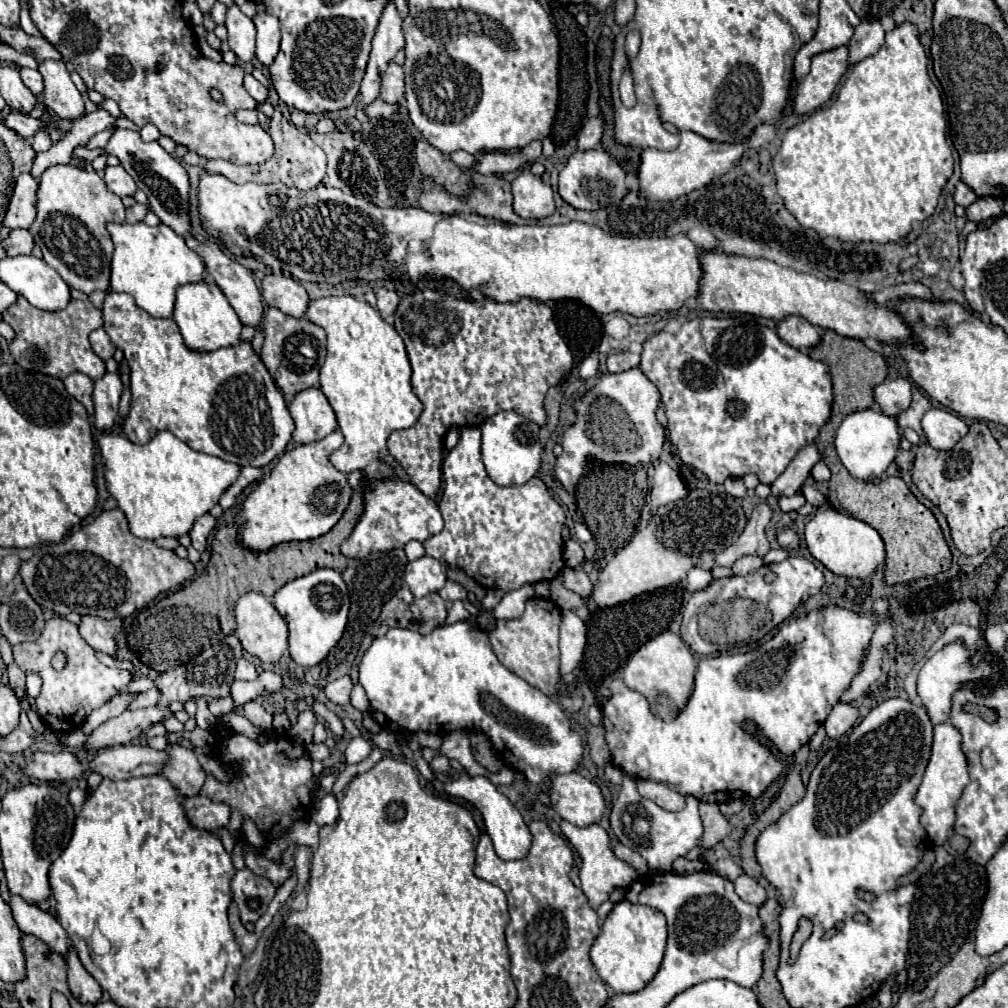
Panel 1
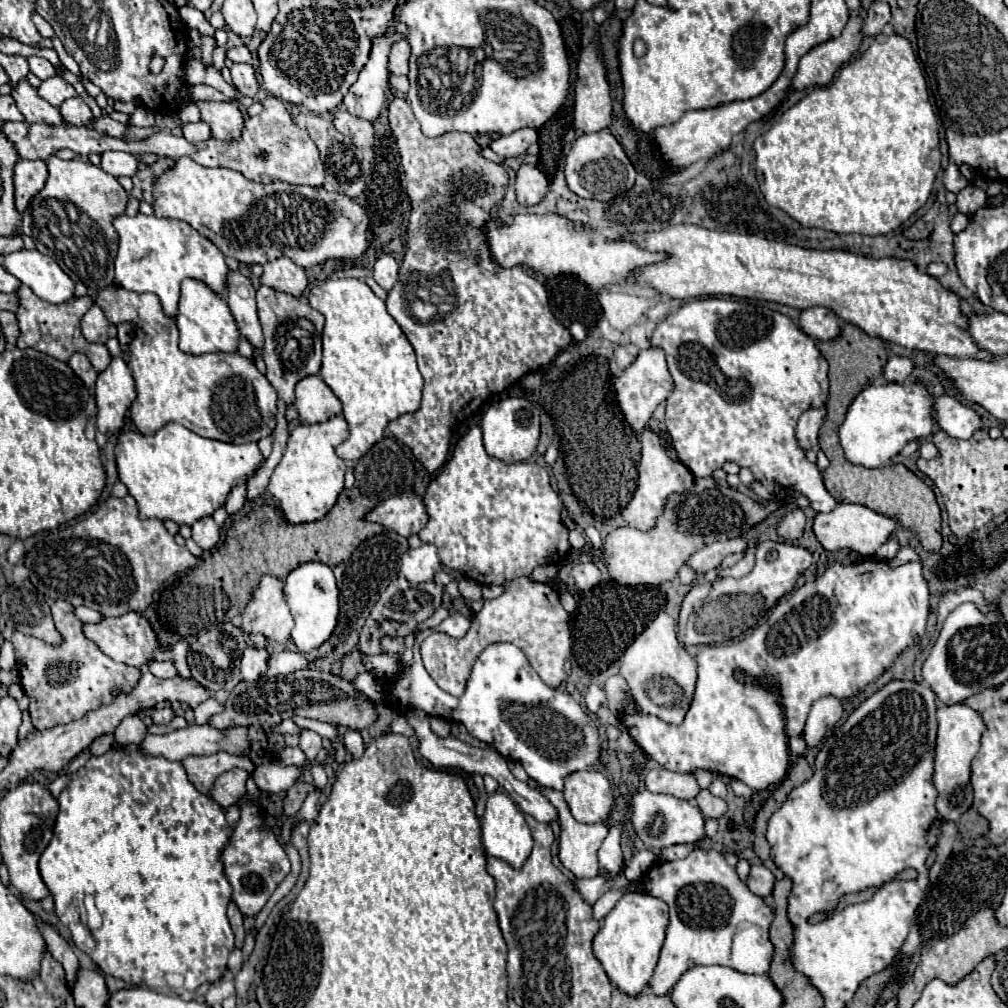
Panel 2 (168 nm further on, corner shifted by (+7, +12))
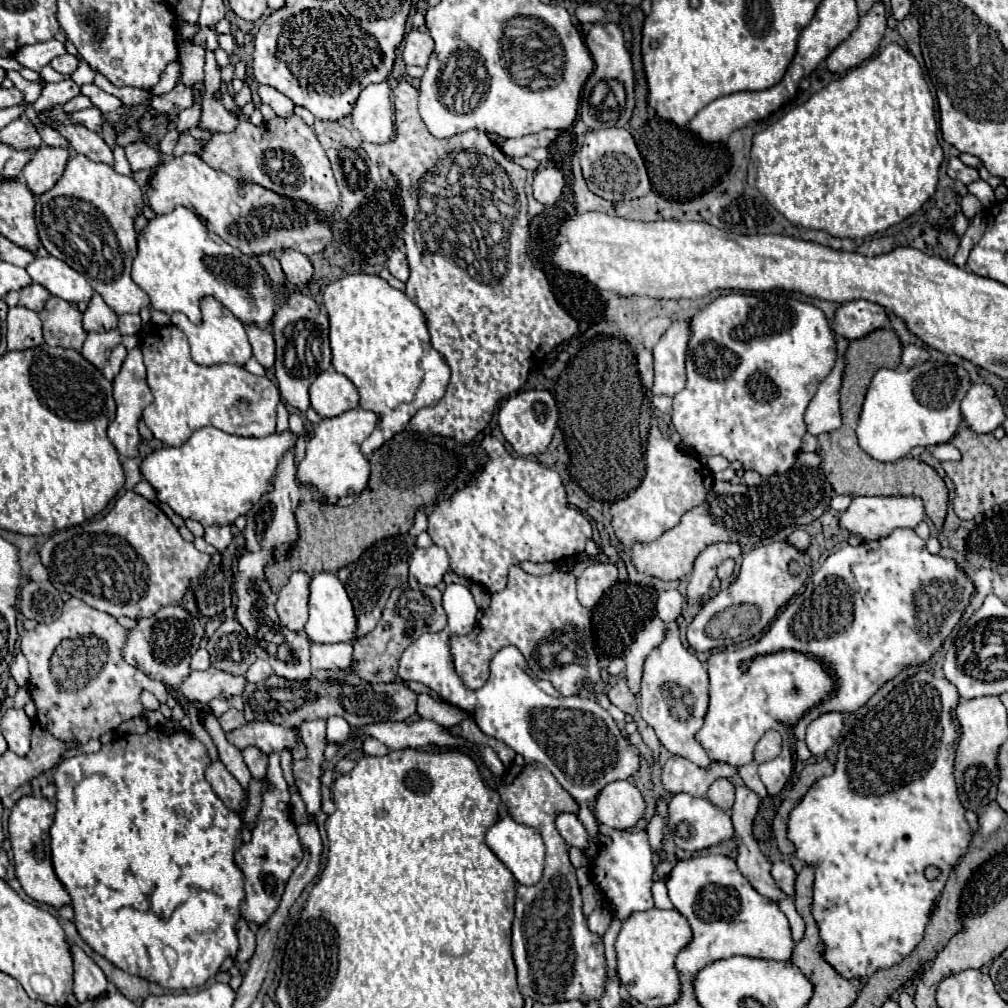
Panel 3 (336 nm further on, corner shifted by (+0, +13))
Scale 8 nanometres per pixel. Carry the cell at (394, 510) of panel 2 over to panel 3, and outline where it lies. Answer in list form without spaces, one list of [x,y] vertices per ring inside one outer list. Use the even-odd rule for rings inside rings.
[[[416,511],[416,519],[414,519],[414,527],[410,529],[410,535],[416,539],[422,531],[426,531],[426,527],[428,527],[428,519],[426,519],[426,515],[424,515],[422,511]]]

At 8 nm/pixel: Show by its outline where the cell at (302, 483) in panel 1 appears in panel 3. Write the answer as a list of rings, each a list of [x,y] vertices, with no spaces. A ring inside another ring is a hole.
[[[362,407],[350,409],[338,417],[324,419],[322,423],[312,427],[314,437],[306,443],[306,457],[300,461],[296,477],[300,483],[312,483],[320,491],[324,491],[328,503],[336,503],[340,497],[358,495],[368,485],[370,463],[362,455],[360,445],[378,425],[380,415],[374,411],[366,411]]]

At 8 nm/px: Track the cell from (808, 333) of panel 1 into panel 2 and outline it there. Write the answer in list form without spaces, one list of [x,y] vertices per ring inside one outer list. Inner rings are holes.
[[[813,306],[813,308],[801,310],[797,324],[807,336],[811,336],[815,340],[837,338],[837,332],[841,330],[839,328],[841,320],[831,310],[823,308],[823,306]]]

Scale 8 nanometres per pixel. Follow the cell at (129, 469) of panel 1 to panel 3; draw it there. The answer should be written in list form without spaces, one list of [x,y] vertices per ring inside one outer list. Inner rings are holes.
[[[202,427],[192,433],[192,437],[180,447],[162,447],[142,461],[142,475],[158,491],[158,503],[168,503],[180,517],[194,519],[204,527],[210,525],[232,525],[240,515],[246,515],[264,493],[272,491],[272,477],[276,475],[282,455],[294,449],[298,435],[290,429],[282,433],[272,433],[262,439],[248,439],[224,433],[216,427]]]

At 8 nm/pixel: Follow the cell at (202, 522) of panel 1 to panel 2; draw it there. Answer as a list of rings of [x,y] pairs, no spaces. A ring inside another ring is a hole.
[[[203,516],[201,520],[197,520],[193,526],[193,540],[197,546],[201,546],[203,550],[211,550],[217,540],[219,540],[219,526],[215,524],[215,520],[211,516]]]

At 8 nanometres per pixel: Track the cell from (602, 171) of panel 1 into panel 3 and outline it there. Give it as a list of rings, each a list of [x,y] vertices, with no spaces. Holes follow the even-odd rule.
[[[596,129],[584,135],[584,143],[580,149],[580,165],[588,189],[602,199],[608,201],[626,201],[638,199],[650,191],[650,179],[646,173],[646,165],[642,155],[630,135],[628,129]]]

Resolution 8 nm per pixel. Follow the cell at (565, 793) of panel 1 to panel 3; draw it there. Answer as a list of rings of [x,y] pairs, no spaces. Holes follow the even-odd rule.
[[[632,781],[610,783],[596,799],[596,819],[614,829],[634,829],[644,811],[644,797]]]

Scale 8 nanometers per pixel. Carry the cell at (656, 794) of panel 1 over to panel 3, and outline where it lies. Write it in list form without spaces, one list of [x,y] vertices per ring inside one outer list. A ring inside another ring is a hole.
[[[670,757],[662,771],[662,783],[668,793],[690,793],[694,797],[704,797],[708,787],[718,777],[730,779],[732,775],[736,775],[736,767],[722,761],[712,761],[706,769],[702,769],[684,757]]]

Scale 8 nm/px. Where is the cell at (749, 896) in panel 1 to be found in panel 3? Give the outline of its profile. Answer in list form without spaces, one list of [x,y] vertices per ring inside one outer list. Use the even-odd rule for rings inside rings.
[[[774,863],[774,865],[772,865],[772,877],[776,879],[778,887],[780,887],[786,895],[794,897],[796,871],[792,869],[792,865],[790,865],[790,863]]]

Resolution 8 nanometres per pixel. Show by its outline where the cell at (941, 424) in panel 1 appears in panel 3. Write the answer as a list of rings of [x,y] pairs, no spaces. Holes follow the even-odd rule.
[[[974,383],[960,409],[964,421],[976,433],[992,433],[1006,419],[1002,401],[996,397],[994,387],[986,383]]]

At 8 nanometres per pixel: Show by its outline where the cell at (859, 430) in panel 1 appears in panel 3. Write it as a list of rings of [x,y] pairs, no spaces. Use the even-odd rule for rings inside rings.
[[[926,361],[912,369],[878,369],[866,393],[866,401],[860,415],[860,425],[856,429],[860,447],[876,461],[896,461],[904,457],[912,447],[940,445],[954,437],[958,425],[962,423],[960,401],[970,389],[970,373],[964,367],[952,367],[950,363],[936,365]],[[954,369],[956,369],[956,389],[954,389]],[[916,383],[916,395],[914,395]],[[956,391],[956,393],[954,393]],[[956,395],[956,407],[954,407]]]

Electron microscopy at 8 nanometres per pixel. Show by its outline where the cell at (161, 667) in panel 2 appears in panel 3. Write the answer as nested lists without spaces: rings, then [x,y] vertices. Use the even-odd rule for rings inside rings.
[[[200,649],[194,657],[192,657],[192,669],[208,669],[210,667],[210,655],[206,649]]]

